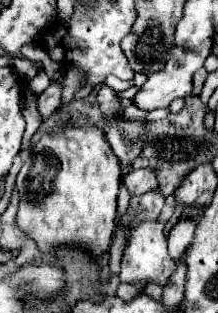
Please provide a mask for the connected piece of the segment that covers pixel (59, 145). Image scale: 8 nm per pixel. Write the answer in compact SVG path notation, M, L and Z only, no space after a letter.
M89 117L67 121L57 137L41 137L31 147L31 159L17 175L21 195L17 225L45 253L61 243L79 243L91 249L99 261L115 231L119 177L121 167L103 131Z

